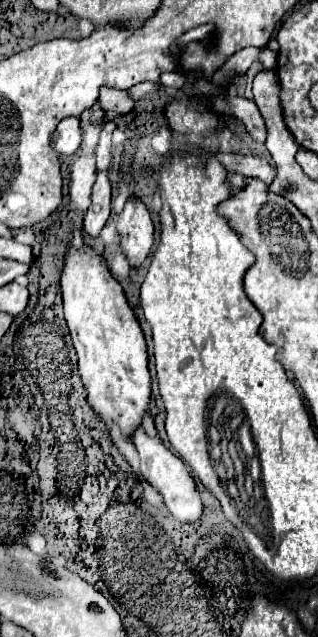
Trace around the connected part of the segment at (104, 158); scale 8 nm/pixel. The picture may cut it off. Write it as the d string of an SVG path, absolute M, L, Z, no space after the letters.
M108 121L102 131L100 131L100 141L96 147L96 159L98 159L98 169L104 171L110 167L110 159L112 159L112 131L116 129L116 125L112 121Z

